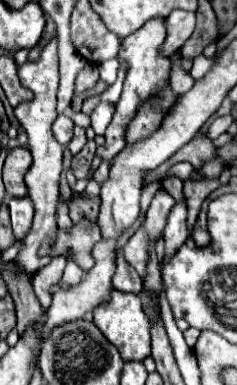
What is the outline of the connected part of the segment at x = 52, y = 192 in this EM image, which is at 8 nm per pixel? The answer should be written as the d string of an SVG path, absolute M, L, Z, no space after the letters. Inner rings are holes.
M52 38L44 50L38 62L26 62L18 68L18 76L24 88L28 88L34 96L32 100L24 100L16 106L16 118L20 120L22 128L28 132L30 138L30 152L32 152L32 166L26 172L26 186L28 196L34 204L34 224L30 234L24 238L24 248L16 256L16 262L32 274L32 270L40 270L40 266L46 266L50 262L50 256L40 256L38 250L46 238L54 238L58 226L56 226L56 204L58 204L58 178L62 170L62 144L56 140L52 132L52 124L56 120L56 92L58 92L58 58L56 58L56 38Z

